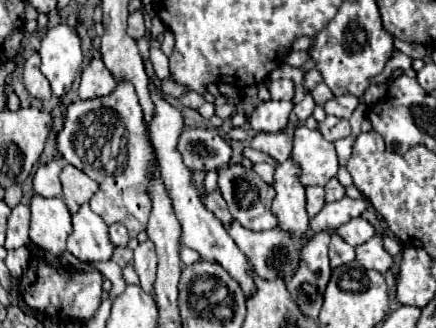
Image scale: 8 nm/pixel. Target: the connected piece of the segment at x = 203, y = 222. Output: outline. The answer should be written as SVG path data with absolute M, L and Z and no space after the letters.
M147 59L145 61L145 71L149 75L149 89L151 89L151 99L155 103L155 115L153 115L153 121L149 123L149 131L151 131L151 141L155 145L155 151L157 151L157 161L159 161L159 167L161 167L161 179L169 191L169 197L173 201L173 211L175 211L175 217L179 219L181 223L181 245L185 247L191 247L195 249L205 261L215 261L219 263L239 285L241 289L251 295L255 291L253 287L253 279L249 277L249 261L247 257L237 249L235 241L227 235L225 227L221 225L221 221L217 221L217 217L205 207L203 203L203 193L201 189L195 185L193 181L193 171L185 167L183 159L181 159L181 153L177 151L177 141L179 141L179 135L183 131L183 115L179 109L175 109L169 101L165 101L165 97L161 95L159 89L153 87L151 83L151 77L153 77L153 65L151 61Z

